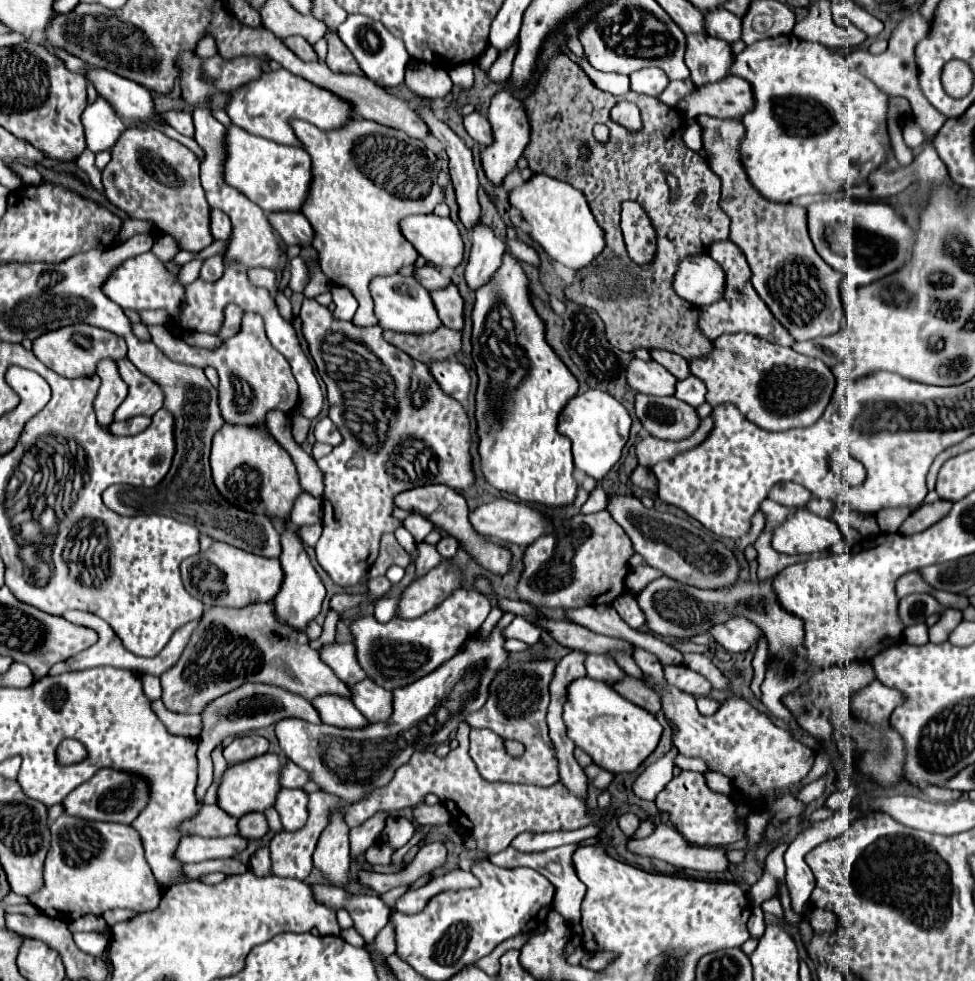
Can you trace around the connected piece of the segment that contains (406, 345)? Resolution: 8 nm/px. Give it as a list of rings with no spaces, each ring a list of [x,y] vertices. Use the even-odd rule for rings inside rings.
[[[445,326],[439,328],[437,332],[419,334],[419,336],[385,330],[383,338],[421,362],[451,360],[461,350],[461,332],[449,330]]]

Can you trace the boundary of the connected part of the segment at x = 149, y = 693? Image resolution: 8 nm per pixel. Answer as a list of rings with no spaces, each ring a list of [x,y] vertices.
[[[145,676],[145,678],[141,678],[141,682],[143,682],[143,692],[149,700],[159,700],[161,698],[161,684],[155,676],[149,676],[149,678]]]

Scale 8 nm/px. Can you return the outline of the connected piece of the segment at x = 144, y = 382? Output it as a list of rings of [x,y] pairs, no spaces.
[[[127,358],[119,360],[119,374],[129,386],[127,398],[115,410],[115,420],[129,420],[131,416],[153,416],[163,406],[163,392],[161,388],[141,374]]]

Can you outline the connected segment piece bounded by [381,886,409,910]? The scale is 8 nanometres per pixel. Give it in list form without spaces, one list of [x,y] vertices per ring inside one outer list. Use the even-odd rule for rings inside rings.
[[[400,886],[397,888],[393,888],[393,890],[389,890],[389,892],[385,892],[383,896],[381,896],[381,900],[393,910],[395,908],[395,902],[397,902],[397,898],[399,896],[403,896],[403,894],[409,889],[409,886]]]

